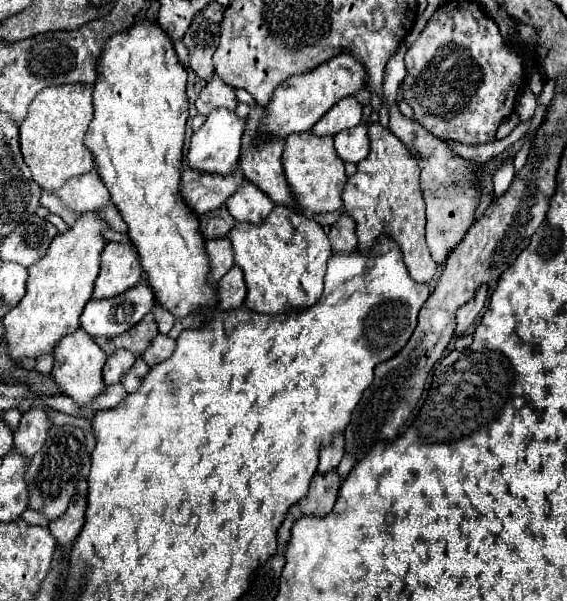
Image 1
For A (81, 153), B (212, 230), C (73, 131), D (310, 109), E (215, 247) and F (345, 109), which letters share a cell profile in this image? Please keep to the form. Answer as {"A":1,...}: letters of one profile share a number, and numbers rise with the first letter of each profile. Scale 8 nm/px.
{"A":1,"B":2,"C":1,"D":3,"E":4,"F":5}

